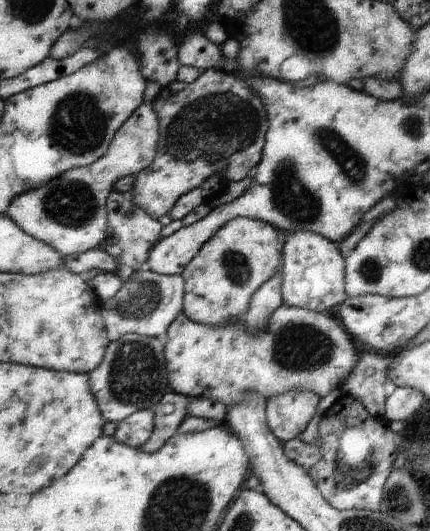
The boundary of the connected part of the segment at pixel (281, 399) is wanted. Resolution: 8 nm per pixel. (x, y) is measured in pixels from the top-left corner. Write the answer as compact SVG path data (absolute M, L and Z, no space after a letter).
M289 391L267 398L266 421L281 442L298 438L315 419L319 395L311 391Z

